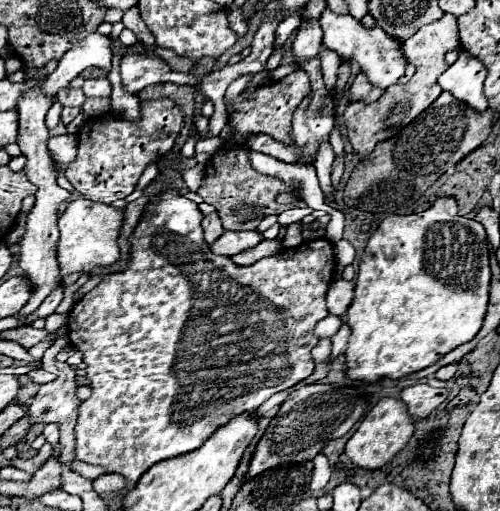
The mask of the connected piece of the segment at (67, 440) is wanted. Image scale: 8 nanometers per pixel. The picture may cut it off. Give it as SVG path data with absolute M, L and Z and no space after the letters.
M62 336L62 338L58 338L46 352L44 352L44 356L42 356L42 368L46 370L46 372L52 372L52 374L56 374L56 380L54 382L48 382L48 384L42 384L40 386L40 390L38 390L38 394L34 396L34 400L32 400L32 404L30 404L30 418L32 418L32 424L48 424L48 422L54 422L54 424L58 424L58 428L60 428L60 444L62 444L62 458L64 458L64 464L70 464L70 460L74 458L74 436L72 436L72 428L74 428L74 424L76 424L76 414L78 414L78 404L80 404L80 400L76 398L76 382L74 382L74 378L76 378L76 374L74 374L74 370L66 364L66 362L58 362L56 360L56 354L64 348L64 346L68 346L70 342L68 342L68 336Z

